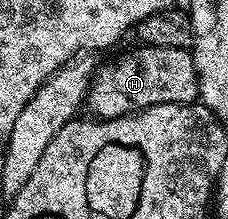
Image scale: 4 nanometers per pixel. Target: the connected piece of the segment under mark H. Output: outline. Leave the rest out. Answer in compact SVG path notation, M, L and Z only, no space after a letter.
M140 45L139 50L131 50L120 56L116 62L103 66L94 71L91 86L87 89L85 106L96 119L120 118L126 114L136 114L139 110L153 108L157 104L181 104L182 106L194 103L199 97L199 77L195 61L190 49L157 48L156 46Z

